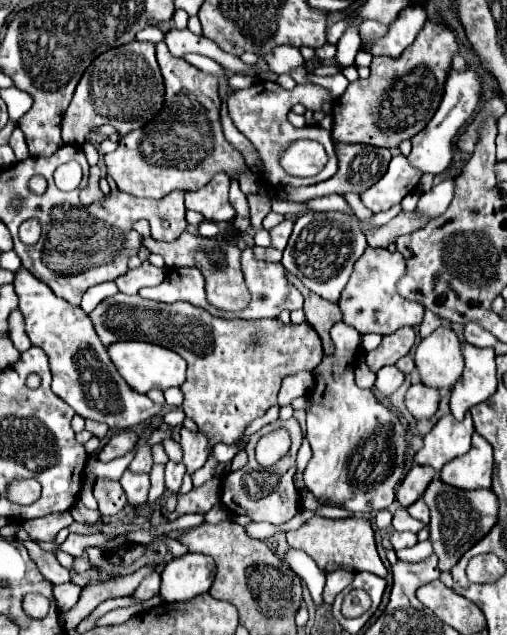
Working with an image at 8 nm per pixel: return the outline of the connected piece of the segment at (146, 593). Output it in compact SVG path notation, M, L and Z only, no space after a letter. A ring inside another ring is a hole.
M153 568L151 574L143 578L143 582L141 582L139 588L133 592L133 596L135 596L135 598L141 598L141 600L153 598L153 596L159 592L159 582L161 582L161 580L159 580L159 572L157 572L157 568Z

